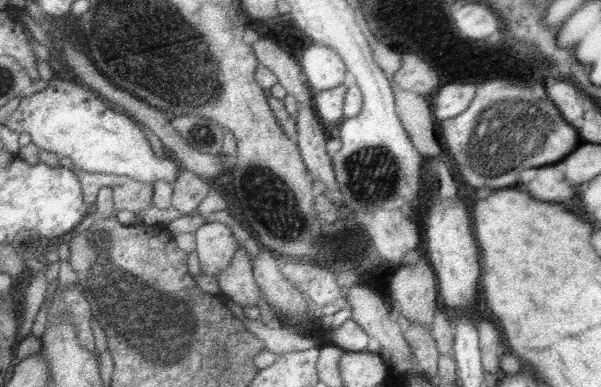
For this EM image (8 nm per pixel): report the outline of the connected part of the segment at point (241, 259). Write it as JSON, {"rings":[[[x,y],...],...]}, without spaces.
{"rings":[[[239,245],[229,267],[217,273],[215,277],[219,281],[223,299],[231,299],[235,305],[241,305],[241,307],[257,305],[261,293],[253,277],[253,261],[249,261],[249,257]]]}

